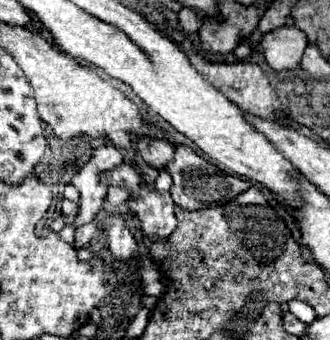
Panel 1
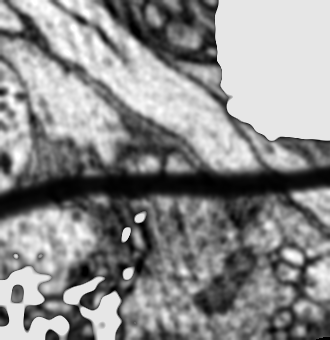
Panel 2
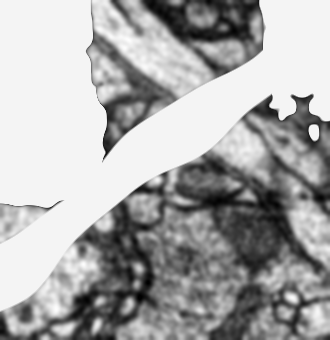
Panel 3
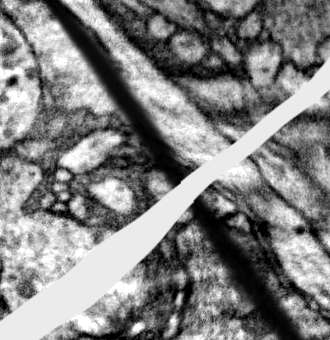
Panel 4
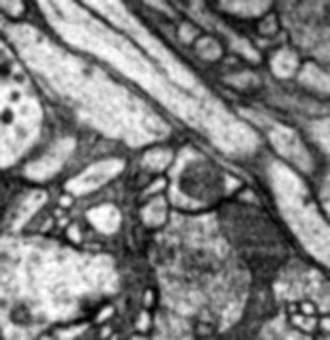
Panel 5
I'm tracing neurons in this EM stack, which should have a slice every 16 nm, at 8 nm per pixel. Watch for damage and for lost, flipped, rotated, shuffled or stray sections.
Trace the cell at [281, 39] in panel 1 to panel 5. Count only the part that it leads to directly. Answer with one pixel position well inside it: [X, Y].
[282, 63]

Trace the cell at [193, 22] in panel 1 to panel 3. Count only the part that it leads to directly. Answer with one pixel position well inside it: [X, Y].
[175, 0]

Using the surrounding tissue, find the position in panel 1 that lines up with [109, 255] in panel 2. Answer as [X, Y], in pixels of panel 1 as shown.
[116, 307]

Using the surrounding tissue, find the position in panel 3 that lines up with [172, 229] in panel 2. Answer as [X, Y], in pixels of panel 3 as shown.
[182, 263]

